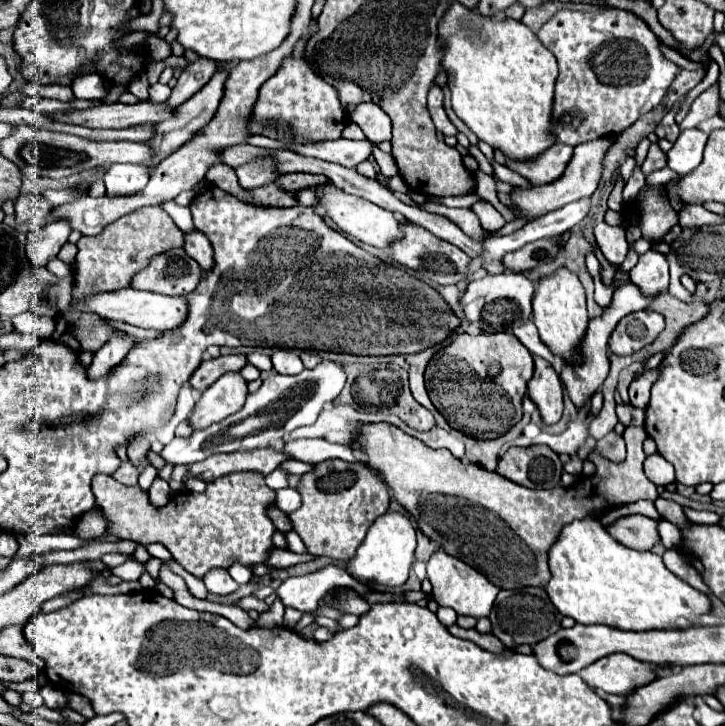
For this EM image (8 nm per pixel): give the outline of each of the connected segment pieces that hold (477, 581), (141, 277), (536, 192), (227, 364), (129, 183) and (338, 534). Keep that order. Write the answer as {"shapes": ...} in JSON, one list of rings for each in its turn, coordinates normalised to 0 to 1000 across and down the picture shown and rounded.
{"shapes":[[[[604,758],[590,771],[590,799],[596,802],[596,821],[604,829],[604,835],[621,835],[632,846],[651,848],[651,851],[668,851],[676,846],[679,832],[684,826],[684,818],[690,815],[687,807],[673,802],[668,791],[654,785],[651,780],[643,780],[640,774],[618,766],[612,758]]],[[[243,342],[210,355],[210,361],[204,361],[204,366],[193,372],[188,383],[182,383],[179,394],[188,399],[204,399],[232,408],[254,408],[270,397],[273,386],[273,361],[268,355],[259,355],[251,342]]],[[[828,190],[822,196],[811,196],[811,198],[800,198],[800,201],[792,204],[789,220],[783,223],[778,240],[767,251],[759,251],[759,253],[750,253],[750,256],[734,256],[734,259],[714,259],[712,256],[703,264],[706,284],[701,284],[709,303],[720,300],[720,303],[728,306],[728,303],[737,303],[742,298],[750,298],[753,292],[775,287],[775,284],[781,284],[786,278],[794,278],[800,273],[811,273],[825,256],[828,237],[830,237],[830,218],[833,218],[833,209],[839,204],[841,204],[841,198],[839,198],[836,190]]],[[[323,488],[323,490],[303,490],[303,493],[287,493],[279,496],[279,501],[270,507],[270,512],[262,521],[262,529],[281,540],[287,532],[292,532],[306,515],[323,510],[331,512],[339,504],[339,490],[337,488]]],[[[154,226],[143,242],[146,267],[154,273],[171,267],[190,267],[204,253],[204,237],[190,226]]],[[[474,634],[439,636],[439,639],[430,642],[428,650],[414,656],[414,664],[411,664],[408,675],[417,683],[417,697],[397,708],[406,733],[417,741],[417,747],[422,749],[422,758],[428,763],[452,766],[452,769],[463,769],[463,771],[474,771],[474,774],[488,766],[491,755],[502,744],[513,719],[521,711],[527,711],[535,702],[535,694],[538,694],[538,680],[535,680],[532,667],[524,661],[524,656],[516,647],[510,647],[499,636],[491,636],[491,639],[480,639]]]]}

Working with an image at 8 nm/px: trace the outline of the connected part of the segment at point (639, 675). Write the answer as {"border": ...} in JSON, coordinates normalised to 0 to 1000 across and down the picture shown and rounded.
{"border":[[[841,901],[800,923],[800,934],[814,948],[828,948],[839,956],[866,959],[880,945],[888,945],[905,934],[891,912],[874,909],[866,901]]]}

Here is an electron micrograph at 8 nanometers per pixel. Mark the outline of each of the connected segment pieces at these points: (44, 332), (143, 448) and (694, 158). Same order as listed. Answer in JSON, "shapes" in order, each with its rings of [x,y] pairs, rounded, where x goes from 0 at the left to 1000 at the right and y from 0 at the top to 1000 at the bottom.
{"shapes":[[[[33,430],[22,438],[17,438],[19,455],[22,457],[36,457],[36,460],[47,460],[52,468],[63,468],[72,463],[72,455],[77,452],[77,441],[74,435],[50,435],[44,430]]],[[[190,601],[190,603],[182,606],[179,614],[177,614],[177,631],[179,631],[179,636],[182,636],[188,645],[193,645],[193,647],[199,647],[201,642],[207,642],[204,623],[207,623],[207,609],[204,609],[199,601]]],[[[943,179],[930,196],[930,201],[919,209],[921,231],[927,231],[935,240],[954,237],[968,223],[974,193],[977,185],[971,185],[968,179]]]]}

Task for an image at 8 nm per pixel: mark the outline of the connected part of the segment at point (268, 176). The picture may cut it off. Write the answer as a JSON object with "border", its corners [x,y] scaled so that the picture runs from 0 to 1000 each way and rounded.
{"border":[[[359,218],[353,223],[345,223],[345,226],[326,231],[326,242],[328,242],[328,251],[334,259],[348,262],[348,259],[356,259],[356,256],[375,251],[383,240],[381,240],[372,218]]]}

